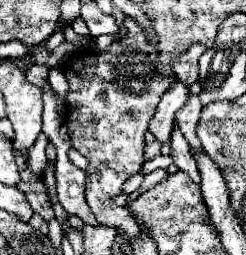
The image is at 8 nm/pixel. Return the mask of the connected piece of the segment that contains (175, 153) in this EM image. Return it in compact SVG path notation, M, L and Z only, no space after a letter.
M174 125L172 137L170 137L170 155L174 159L174 165L184 171L194 183L200 183L200 175L198 175L198 167L194 163L194 157L190 153L190 145L186 143L186 139L182 137L182 133L178 131L178 125Z

